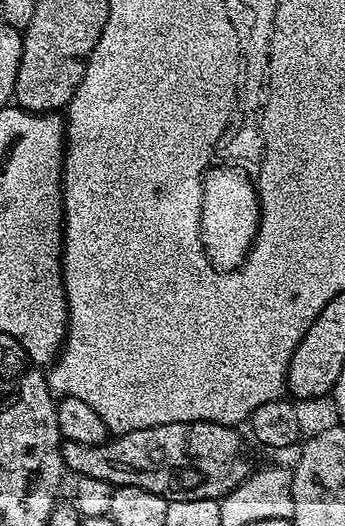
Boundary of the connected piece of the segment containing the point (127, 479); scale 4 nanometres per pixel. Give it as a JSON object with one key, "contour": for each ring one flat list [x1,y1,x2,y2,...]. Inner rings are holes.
{"contour":[[179,422,142,428,98,444,65,441,60,447,65,471,117,486,146,488,169,502,221,499,248,478,250,467,237,431,217,422]]}

